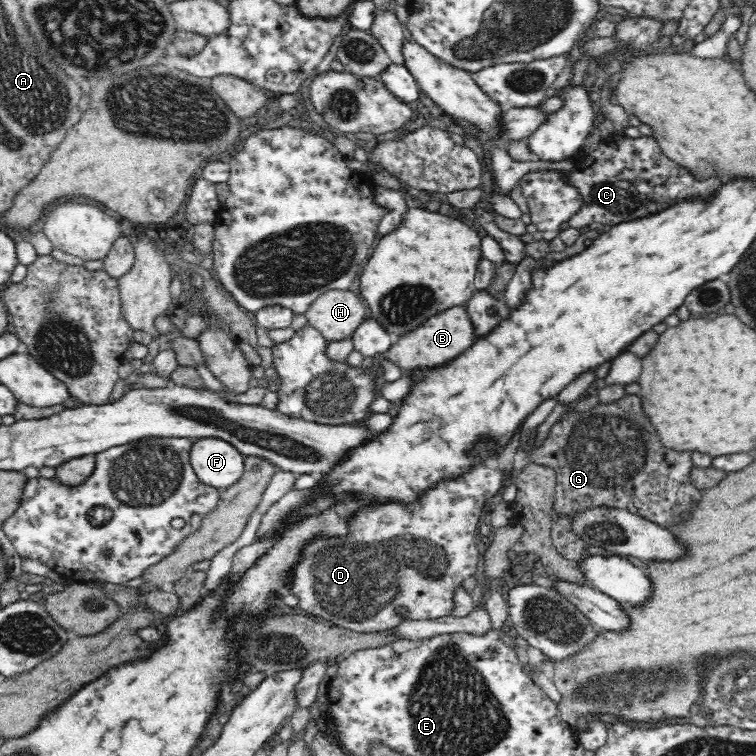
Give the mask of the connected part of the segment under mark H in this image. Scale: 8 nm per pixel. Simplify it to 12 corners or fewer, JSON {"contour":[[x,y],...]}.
{"contour":[[352,290],[314,299],[307,324],[328,343],[353,338],[367,318]]}

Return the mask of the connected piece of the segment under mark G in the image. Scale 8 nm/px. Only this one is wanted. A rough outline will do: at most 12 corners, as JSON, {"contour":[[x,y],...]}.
{"contour":[[625,394],[550,428],[531,462],[556,473],[552,543],[571,520],[628,509],[663,527],[701,492]]}

